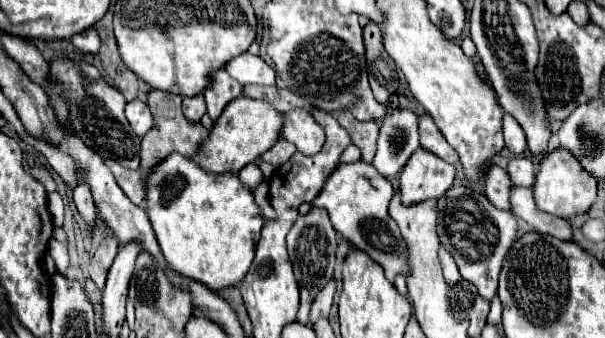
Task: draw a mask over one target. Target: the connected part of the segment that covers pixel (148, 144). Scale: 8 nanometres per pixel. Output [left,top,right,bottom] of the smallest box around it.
[141,91,209,173]

